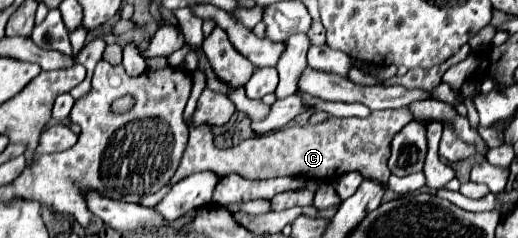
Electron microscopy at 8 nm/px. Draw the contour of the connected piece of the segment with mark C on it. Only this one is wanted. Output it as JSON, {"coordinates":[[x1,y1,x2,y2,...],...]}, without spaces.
{"coordinates":[[390,109,390,111,374,111,366,119,358,117,330,117,318,125,306,127,288,127,270,135,252,137,242,141,232,149,218,149,212,143,210,127,190,127,188,147,182,155,180,167,170,179,170,185,180,179,198,173,198,171,214,171,216,175,238,173,246,179,274,179,274,177,302,177,314,181,334,181,336,177,358,171,364,179,378,181,388,187,388,157,390,157,390,141,392,137,414,117,410,109]]}

